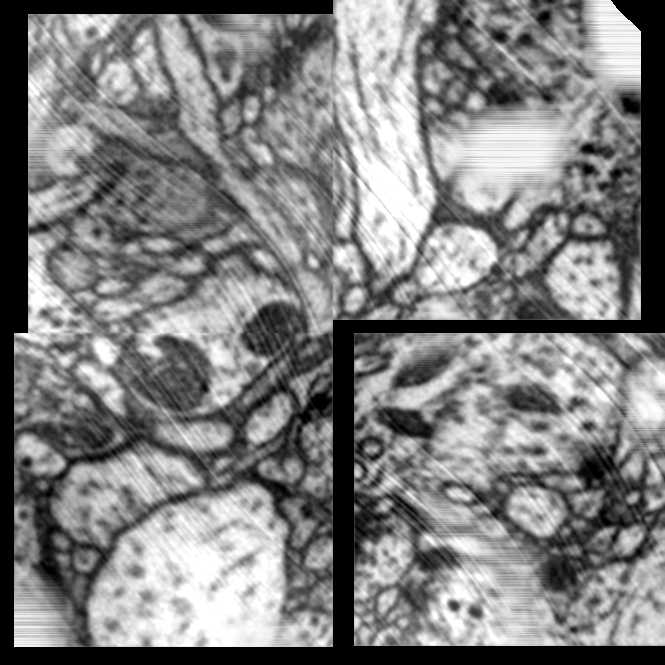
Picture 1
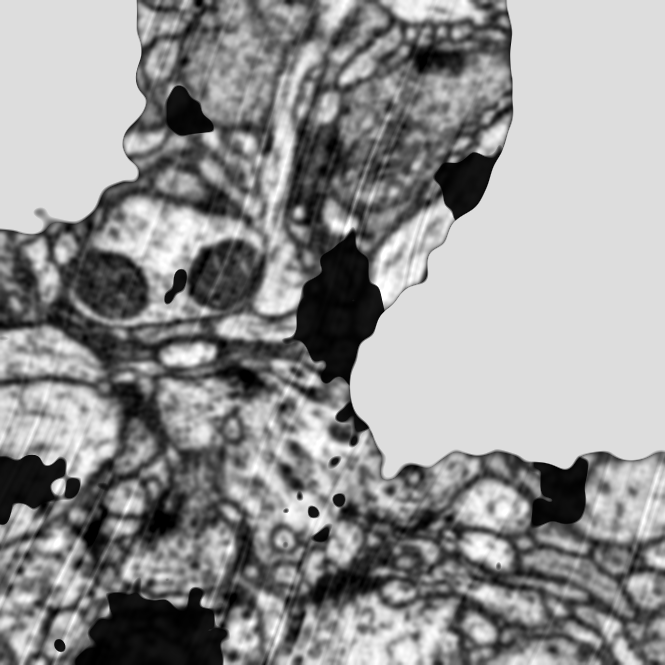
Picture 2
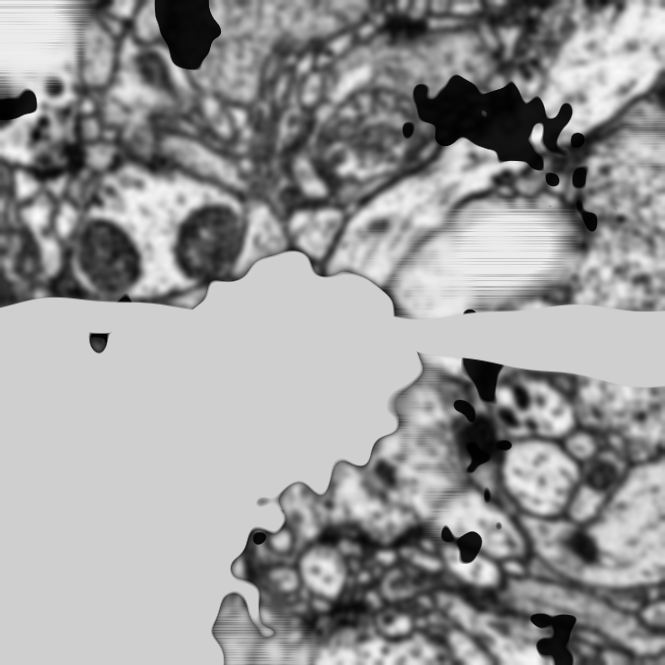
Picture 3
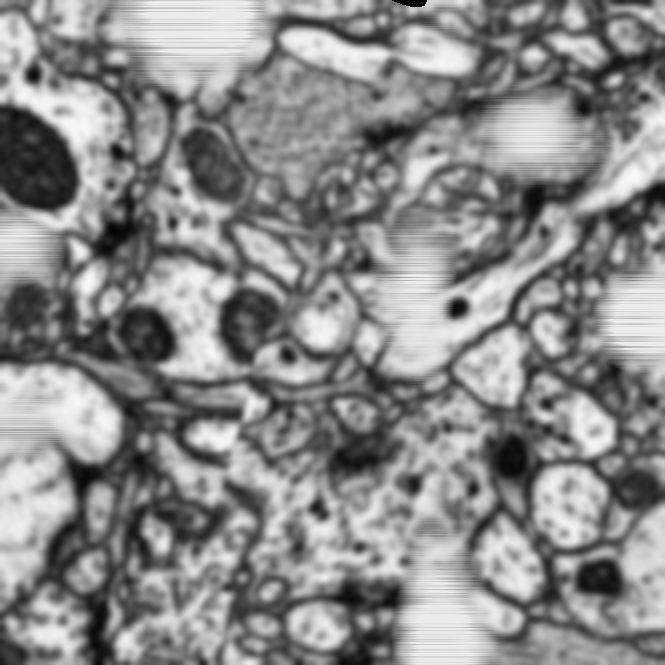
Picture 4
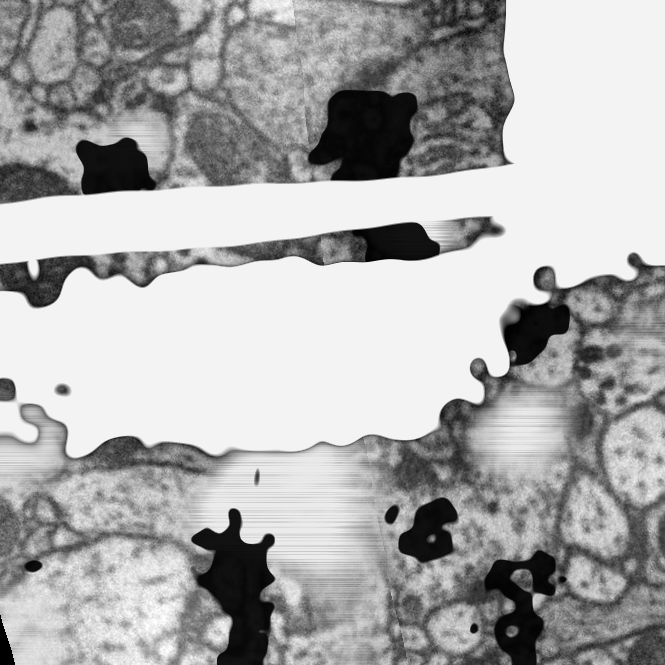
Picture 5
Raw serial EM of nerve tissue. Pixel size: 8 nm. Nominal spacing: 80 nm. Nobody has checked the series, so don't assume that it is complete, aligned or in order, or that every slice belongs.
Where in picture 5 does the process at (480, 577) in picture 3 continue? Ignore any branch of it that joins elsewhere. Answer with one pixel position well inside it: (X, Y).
(589, 579)

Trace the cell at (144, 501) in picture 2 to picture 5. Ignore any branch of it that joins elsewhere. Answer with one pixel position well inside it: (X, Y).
(223, 631)

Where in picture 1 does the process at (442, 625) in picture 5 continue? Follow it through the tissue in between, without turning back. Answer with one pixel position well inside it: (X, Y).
(538, 510)

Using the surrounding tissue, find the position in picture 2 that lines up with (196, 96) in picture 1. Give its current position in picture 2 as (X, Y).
(322, 29)

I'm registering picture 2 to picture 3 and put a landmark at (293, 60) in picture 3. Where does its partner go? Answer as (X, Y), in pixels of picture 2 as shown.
(311, 78)

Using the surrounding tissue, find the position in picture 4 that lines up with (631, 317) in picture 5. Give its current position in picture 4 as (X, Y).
(582, 357)

